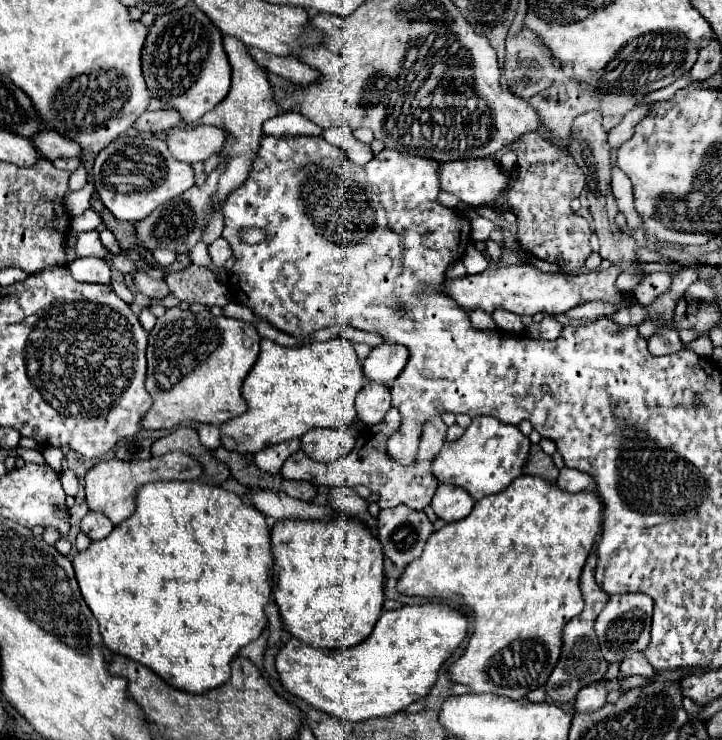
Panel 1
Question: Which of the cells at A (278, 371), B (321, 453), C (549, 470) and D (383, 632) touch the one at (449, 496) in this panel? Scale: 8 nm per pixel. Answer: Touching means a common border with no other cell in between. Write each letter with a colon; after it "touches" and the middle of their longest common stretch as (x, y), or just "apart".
A: apart
B: apart
C: apart
D: apart

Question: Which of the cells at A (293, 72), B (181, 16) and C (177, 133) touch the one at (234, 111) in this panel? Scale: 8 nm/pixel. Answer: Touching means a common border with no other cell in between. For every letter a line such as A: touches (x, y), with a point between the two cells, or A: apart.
A: touches (254, 59)
B: touches (230, 79)
C: touches (219, 129)

